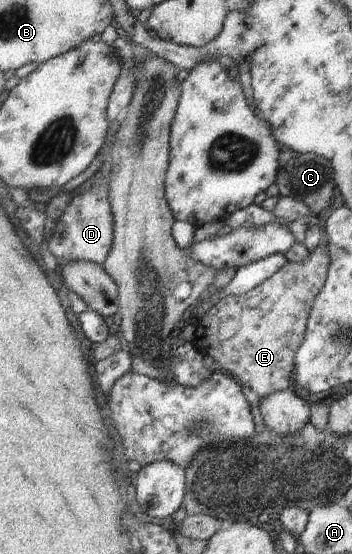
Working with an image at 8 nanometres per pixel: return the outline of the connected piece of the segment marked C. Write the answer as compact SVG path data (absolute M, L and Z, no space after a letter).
M285 145L280 146L279 172L276 183L281 194L302 200L312 210L312 217L325 212L335 196L335 171L331 161L315 153L296 153Z

